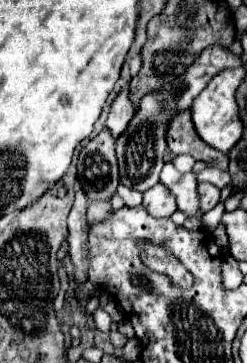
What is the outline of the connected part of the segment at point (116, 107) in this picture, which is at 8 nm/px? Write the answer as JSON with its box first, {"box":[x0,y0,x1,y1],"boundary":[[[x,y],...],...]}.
{"box":[105,88,135,136],"boundary":[[[123,88],[115,96],[115,100],[111,104],[111,110],[109,110],[109,118],[105,122],[113,136],[117,136],[117,134],[121,134],[121,130],[125,130],[125,126],[129,124],[129,118],[133,118],[133,110],[135,108],[133,108],[133,104],[129,100],[129,90]]]}

